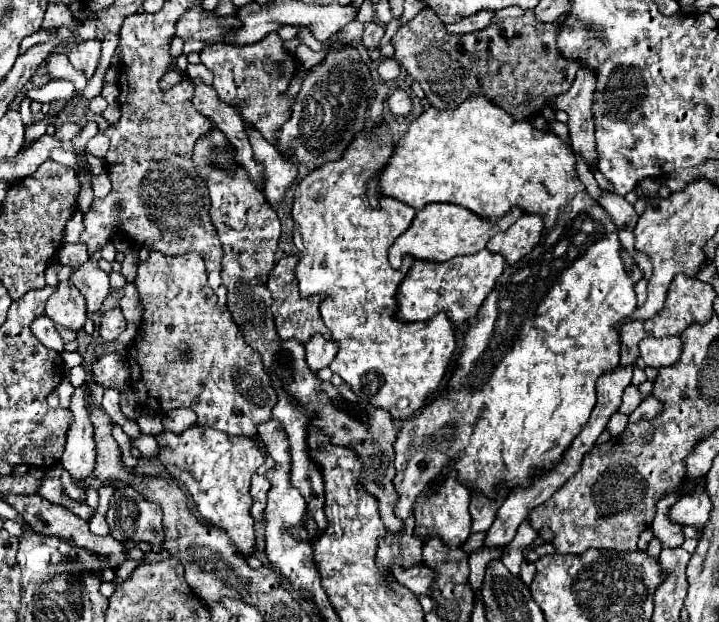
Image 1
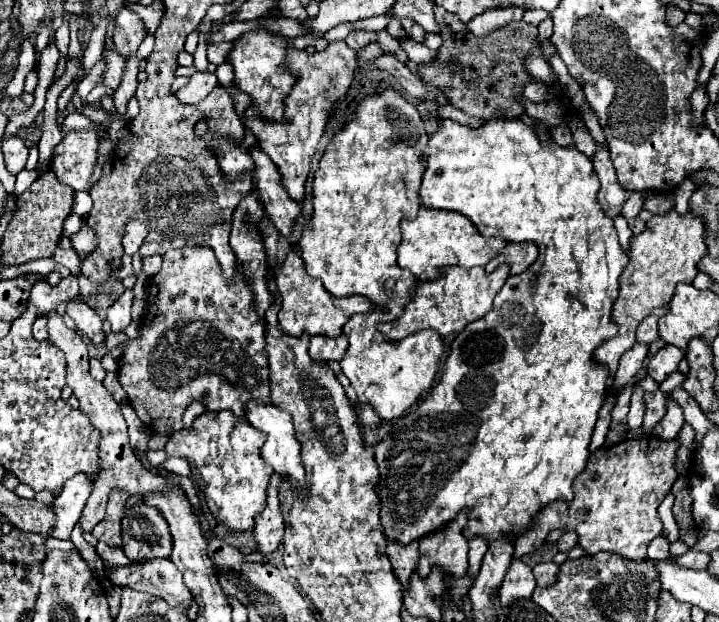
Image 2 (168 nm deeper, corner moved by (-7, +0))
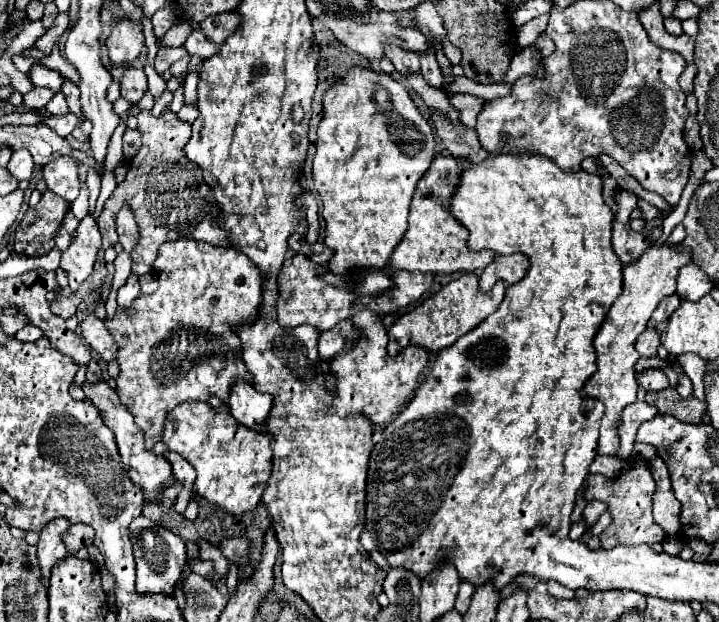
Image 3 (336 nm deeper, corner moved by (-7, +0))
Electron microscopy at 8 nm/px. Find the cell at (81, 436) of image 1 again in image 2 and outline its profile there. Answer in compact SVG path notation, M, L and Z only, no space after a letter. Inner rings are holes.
M78 473L64 483L60 495L52 505L56 513L56 525L54 525L52 537L70 539L70 533L76 521L80 519L84 503L88 501L90 493L92 493L92 481L84 473Z

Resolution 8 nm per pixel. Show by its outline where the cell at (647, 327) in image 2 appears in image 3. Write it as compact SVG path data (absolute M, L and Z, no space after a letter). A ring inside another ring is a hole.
M674 293L674 295L670 295L670 297L664 297L662 301L660 301L660 305L658 305L658 309L654 311L654 315L652 315L652 319L650 319L650 323L648 323L648 327L656 327L658 323L662 323L662 321L666 321L676 309L678 309L678 305L680 305L680 297Z

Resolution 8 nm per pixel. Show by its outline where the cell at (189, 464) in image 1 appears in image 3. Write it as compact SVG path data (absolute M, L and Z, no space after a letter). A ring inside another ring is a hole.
M182 403L168 413L162 441L196 469L194 493L238 517L258 505L270 479L270 437L264 431L254 431L236 423L226 409L220 415L222 417L218 417L208 403Z

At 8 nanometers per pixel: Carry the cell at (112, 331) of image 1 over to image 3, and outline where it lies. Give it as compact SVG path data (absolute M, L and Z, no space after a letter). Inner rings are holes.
M130 273L126 283L118 289L118 305L120 309L126 309L132 305L132 301L140 295L140 285L138 285L138 275Z

